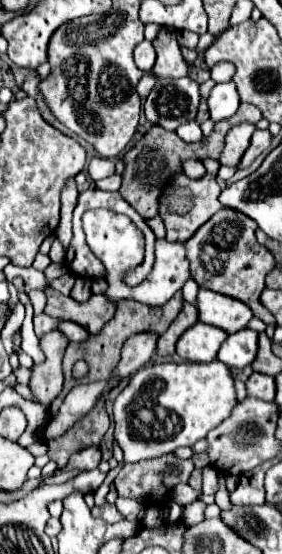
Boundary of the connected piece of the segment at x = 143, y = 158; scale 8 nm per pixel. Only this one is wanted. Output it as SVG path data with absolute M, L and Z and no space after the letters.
M241 103L237 113L229 119L217 121L213 127L211 137L203 137L197 143L183 143L175 131L167 131L159 125L153 125L145 137L135 143L127 153L125 153L125 171L123 171L123 183L119 193L123 195L123 199L127 203L131 203L131 207L143 217L143 219L151 219L157 215L157 205L159 205L159 195L163 191L163 187L169 183L169 175L173 173L181 173L181 161L183 159L203 159L203 157L213 157L219 159L219 153L223 149L223 139L227 135L227 131L233 125L239 125L243 121L251 121L251 119L261 119L261 111L255 105L247 105Z

